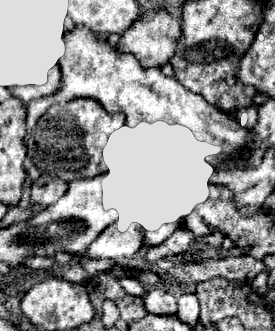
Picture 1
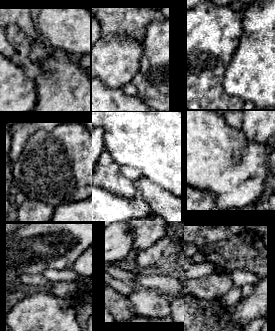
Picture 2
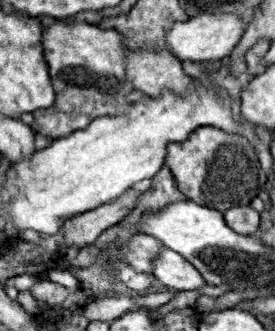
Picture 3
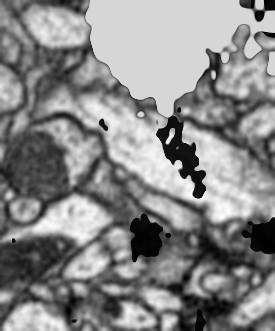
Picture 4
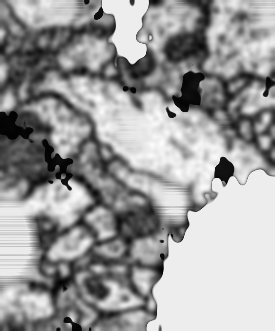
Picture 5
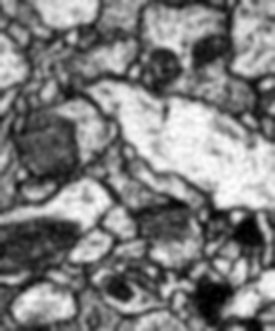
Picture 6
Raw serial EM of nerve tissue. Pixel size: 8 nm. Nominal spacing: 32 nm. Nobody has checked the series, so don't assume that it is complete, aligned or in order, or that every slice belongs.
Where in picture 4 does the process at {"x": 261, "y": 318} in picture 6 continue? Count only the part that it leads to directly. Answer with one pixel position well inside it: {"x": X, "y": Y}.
{"x": 268, "y": 329}

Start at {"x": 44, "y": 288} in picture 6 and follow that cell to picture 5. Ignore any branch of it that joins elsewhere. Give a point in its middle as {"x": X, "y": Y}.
{"x": 17, "y": 302}

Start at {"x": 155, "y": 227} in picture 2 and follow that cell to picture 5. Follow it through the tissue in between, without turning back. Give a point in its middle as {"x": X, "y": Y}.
{"x": 105, "y": 223}

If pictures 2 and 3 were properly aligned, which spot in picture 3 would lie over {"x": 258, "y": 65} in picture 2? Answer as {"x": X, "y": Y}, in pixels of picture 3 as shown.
{"x": 21, "y": 77}

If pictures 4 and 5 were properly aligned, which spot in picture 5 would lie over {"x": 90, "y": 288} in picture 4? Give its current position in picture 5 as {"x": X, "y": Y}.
{"x": 76, "y": 268}

